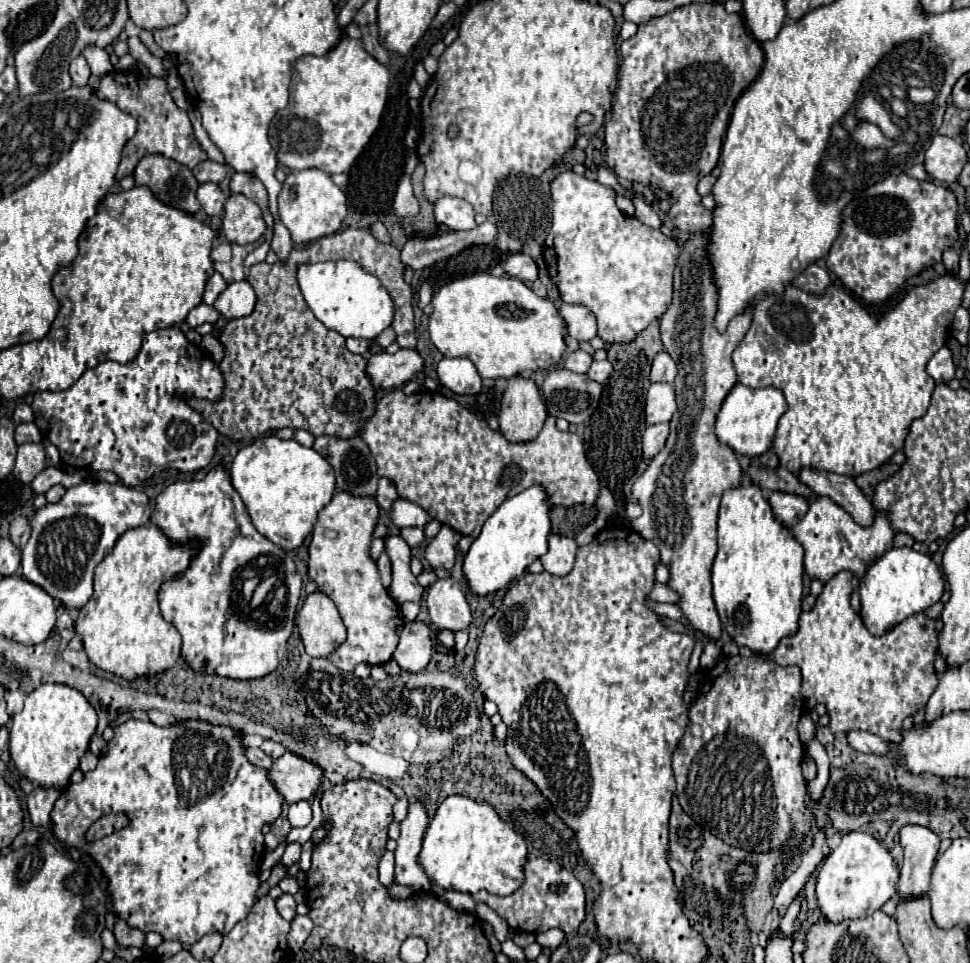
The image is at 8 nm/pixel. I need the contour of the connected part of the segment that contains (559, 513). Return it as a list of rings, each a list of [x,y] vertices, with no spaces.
[[[553,506],[551,508],[551,530],[563,536],[575,536],[579,530],[589,526],[597,518],[597,506]]]

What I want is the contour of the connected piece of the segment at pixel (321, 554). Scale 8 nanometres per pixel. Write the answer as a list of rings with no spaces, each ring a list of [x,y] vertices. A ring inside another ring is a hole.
[[[337,492],[319,512],[309,544],[309,578],[315,580],[319,592],[327,594],[335,602],[347,628],[347,640],[329,658],[345,672],[353,672],[361,662],[367,662],[369,666],[389,662],[399,642],[397,634],[403,630],[399,606],[383,588],[377,564],[369,558],[369,544],[377,518],[379,506],[373,496],[351,496],[347,492]],[[327,530],[333,532],[333,540],[327,540]]]

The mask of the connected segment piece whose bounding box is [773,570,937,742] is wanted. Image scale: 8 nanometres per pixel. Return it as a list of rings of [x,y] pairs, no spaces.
[[[843,570],[835,574],[829,582],[825,582],[823,592],[819,594],[813,610],[803,612],[799,618],[799,630],[793,636],[785,636],[779,646],[773,650],[773,658],[781,666],[797,664],[803,674],[803,698],[809,708],[815,704],[825,704],[827,714],[831,718],[831,732],[847,732],[847,730],[867,730],[883,740],[899,742],[901,722],[909,716],[925,708],[929,696],[935,690],[937,672],[933,668],[933,658],[937,652],[937,634],[935,622],[927,618],[923,612],[909,616],[901,624],[883,636],[875,636],[867,630],[863,620],[851,608],[851,594],[859,586],[859,578],[851,572]]]

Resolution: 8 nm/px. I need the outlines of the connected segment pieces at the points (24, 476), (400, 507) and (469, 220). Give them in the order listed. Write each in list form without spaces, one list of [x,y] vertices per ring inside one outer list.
[[[21,444],[17,450],[17,462],[15,462],[15,478],[19,478],[23,484],[31,484],[31,480],[45,470],[45,448],[43,444]]]
[[[397,500],[393,504],[393,510],[391,510],[391,522],[397,526],[397,528],[425,528],[433,518],[417,504],[413,502],[407,502],[407,500]]]
[[[441,196],[433,204],[433,214],[439,224],[445,224],[449,230],[473,230],[475,210],[469,202],[455,196]]]

